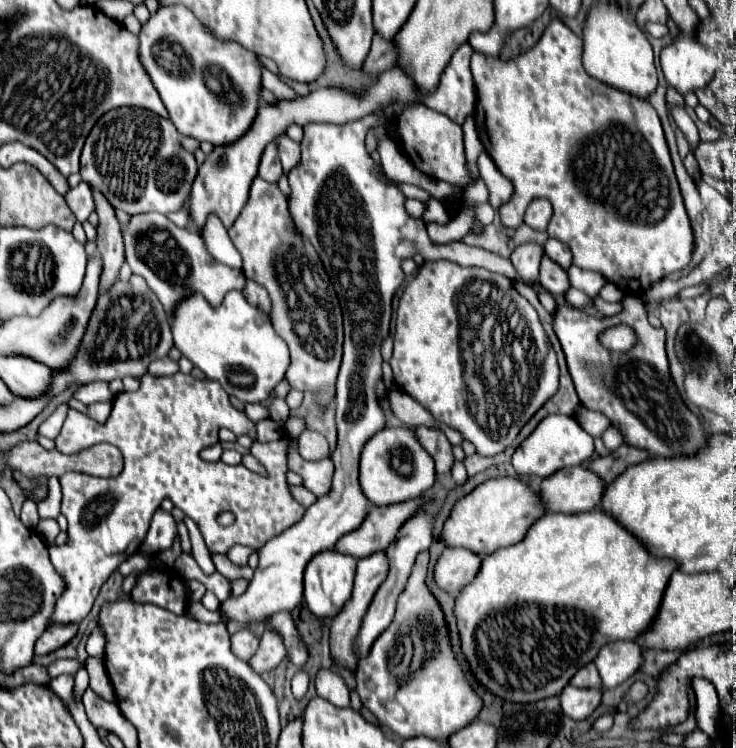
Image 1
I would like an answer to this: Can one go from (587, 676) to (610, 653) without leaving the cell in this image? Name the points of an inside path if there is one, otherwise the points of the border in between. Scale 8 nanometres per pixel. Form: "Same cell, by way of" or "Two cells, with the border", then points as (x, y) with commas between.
Two cells, with the border (594, 662), (595, 666), (597, 667), (597, 670), (599, 671), (599, 676), (602, 680), (602, 688)

